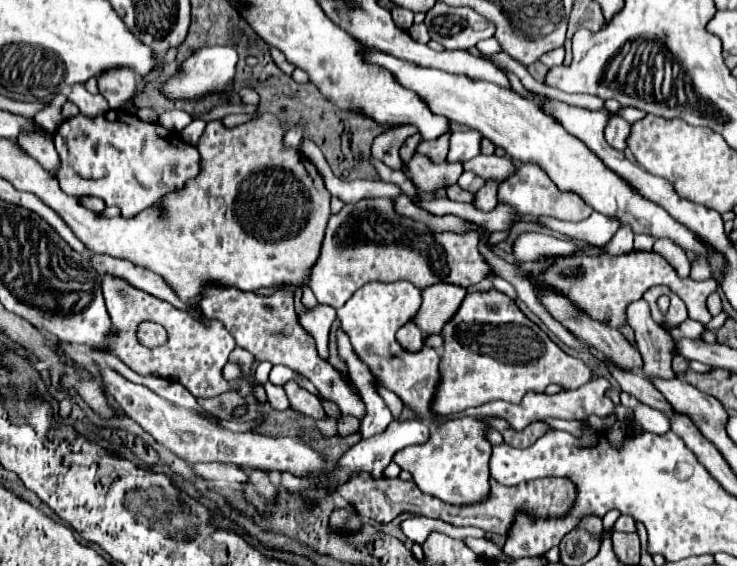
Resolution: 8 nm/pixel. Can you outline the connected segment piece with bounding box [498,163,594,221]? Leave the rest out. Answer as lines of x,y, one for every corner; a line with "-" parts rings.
522,163
514,175
510,175
508,179
502,181
498,197
502,203
514,205
520,213
550,215
550,217
558,217
562,221
584,221
594,213
594,209
588,207
584,203
584,199
580,195
576,195
574,191
560,191
538,163

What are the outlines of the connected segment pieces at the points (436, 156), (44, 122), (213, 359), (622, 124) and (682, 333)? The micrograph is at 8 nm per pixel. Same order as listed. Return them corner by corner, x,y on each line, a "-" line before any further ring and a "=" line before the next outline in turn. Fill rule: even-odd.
444,133
442,137
438,137
434,141
422,141
418,145
418,151
422,151
424,155
430,155
430,159
434,159
436,163
442,163
442,161
446,161
448,147
450,147
450,133
=
62,93
56,95
42,111
38,111
38,113
34,115
34,121
40,123
42,129
54,133
56,127
60,127
60,123
64,121
64,117
62,117
62,105
64,105
64,103
66,103
66,95
62,95
=
106,273
104,281
106,281
106,287
102,287
102,291
104,291
110,319
112,319
114,327
118,327
118,331
122,331
122,339
118,339
118,355
116,357
120,357
130,369
134,369
140,375
148,375
148,377
160,375
164,379
178,381
198,399
200,397
216,397
226,391
236,391
244,399
250,397
248,381
234,383
234,381
226,381
222,375
222,369
228,363
230,353
236,349
236,341
218,319
206,319
206,317
196,319
184,311
178,311
176,307
170,307
170,303
132,287
128,281
124,281
120,277
-
144,321
160,323
168,331
166,345
148,349
138,341
136,331
138,331
138,325
=
610,115
608,117
608,125
606,125
606,141
618,149
618,151
624,151
626,149
626,141
630,137
630,129
632,129
632,123
628,123
626,119
622,119
620,115
=
686,319
684,323
680,323
678,327
664,327
674,339
684,339
684,337
690,337
690,339
700,339
700,333
704,331
704,325
694,321
694,319

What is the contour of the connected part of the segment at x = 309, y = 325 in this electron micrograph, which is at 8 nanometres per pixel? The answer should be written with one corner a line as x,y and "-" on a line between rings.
320,305
316,309
310,309
310,315
306,315
306,319
302,319
302,327
306,329
306,333
310,333
316,341
316,349
318,355
328,361
328,335
330,335
330,327
336,321
336,309
328,307
328,305

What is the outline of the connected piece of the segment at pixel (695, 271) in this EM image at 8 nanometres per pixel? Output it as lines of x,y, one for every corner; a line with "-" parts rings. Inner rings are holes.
698,255
698,257
692,261
690,277
694,277
694,281
702,281
702,279
708,279
710,275
712,275
712,271
710,271
710,263
706,261
704,255

